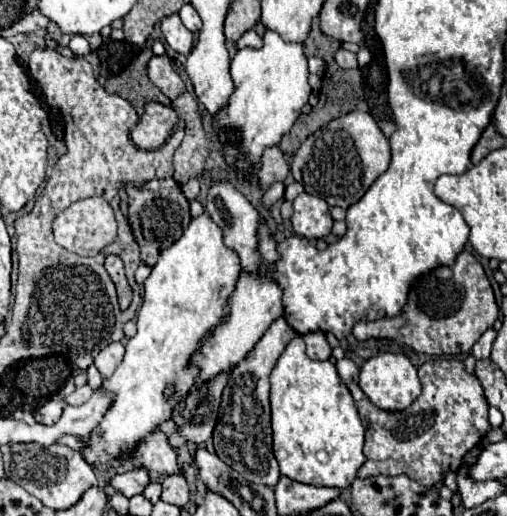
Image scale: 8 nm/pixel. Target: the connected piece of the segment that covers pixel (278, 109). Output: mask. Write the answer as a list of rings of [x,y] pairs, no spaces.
[[[265,29],[261,39],[263,45],[259,49],[245,47],[239,49],[233,57],[231,77],[235,81],[235,93],[229,99],[229,105],[215,117],[215,123],[219,119],[219,125],[241,129],[241,147],[255,169],[259,167],[263,149],[281,141],[281,137],[301,115],[301,109],[311,95],[303,43],[287,43],[281,39],[279,33],[271,29]]]

